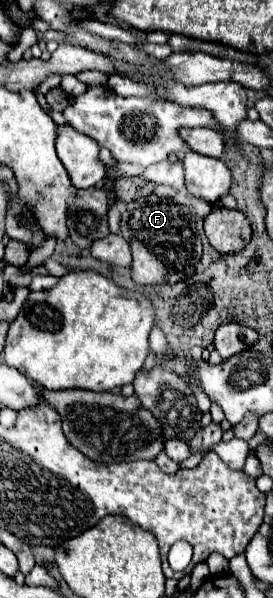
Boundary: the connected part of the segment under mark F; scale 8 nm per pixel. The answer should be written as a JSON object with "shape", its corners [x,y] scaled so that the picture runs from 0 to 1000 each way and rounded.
{"shape":[[[571,324],[498,331],[462,341],[440,381],[484,411],[484,468],[498,475],[637,475],[711,458],[740,428],[740,405],[689,344]]]}

